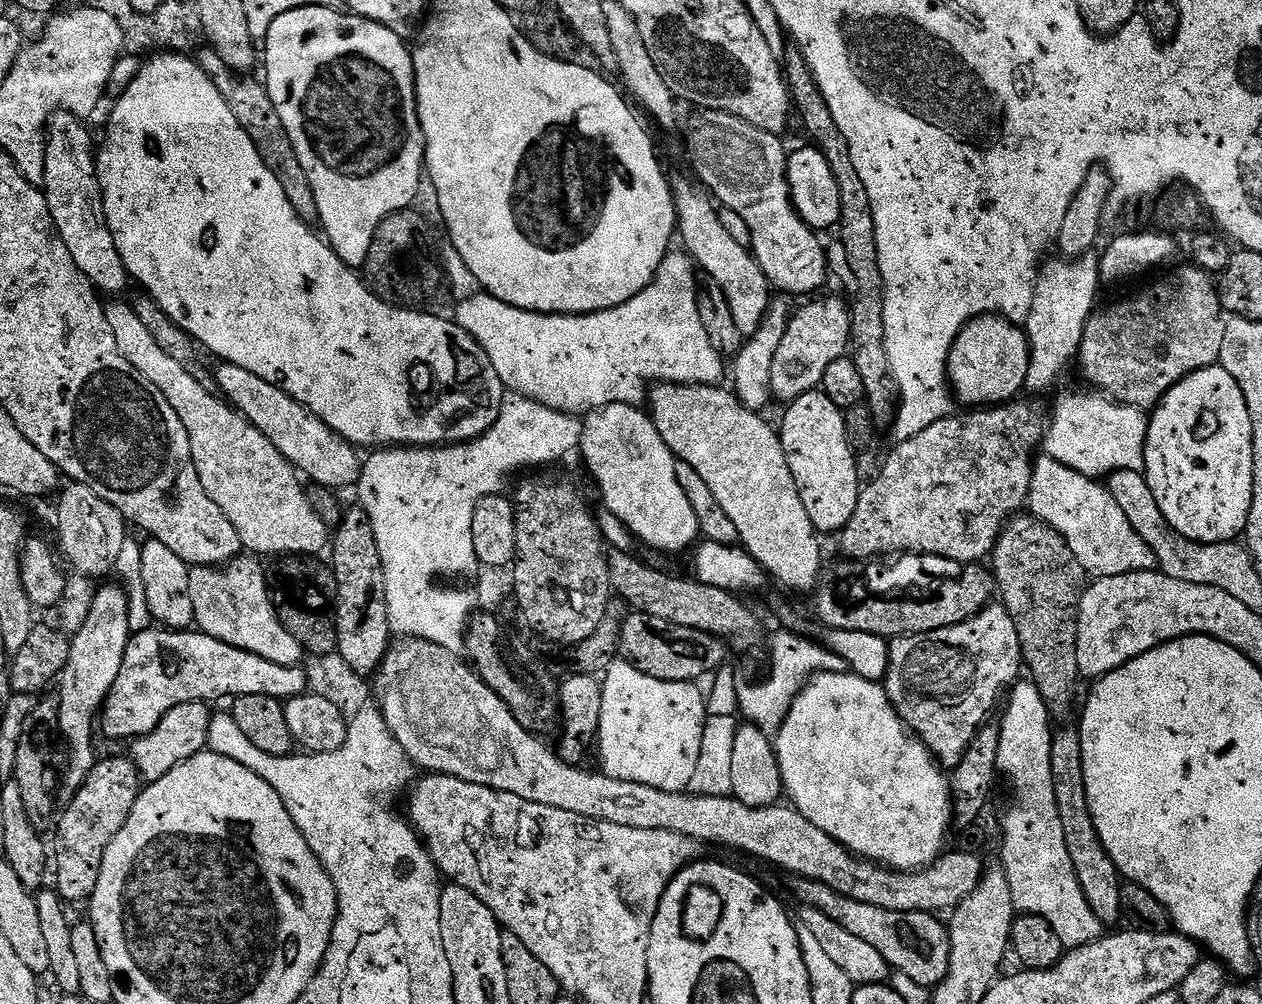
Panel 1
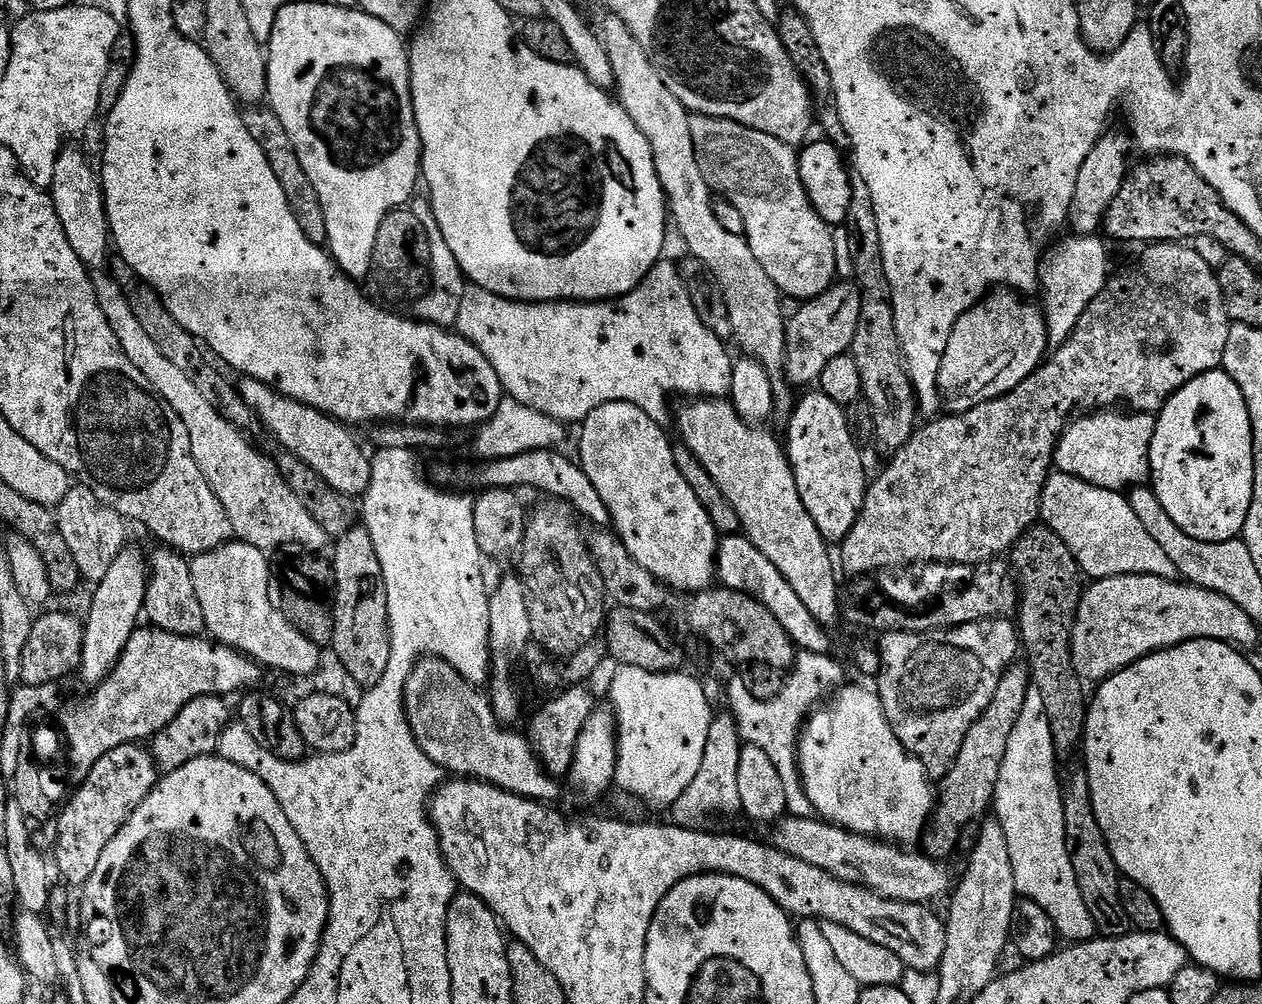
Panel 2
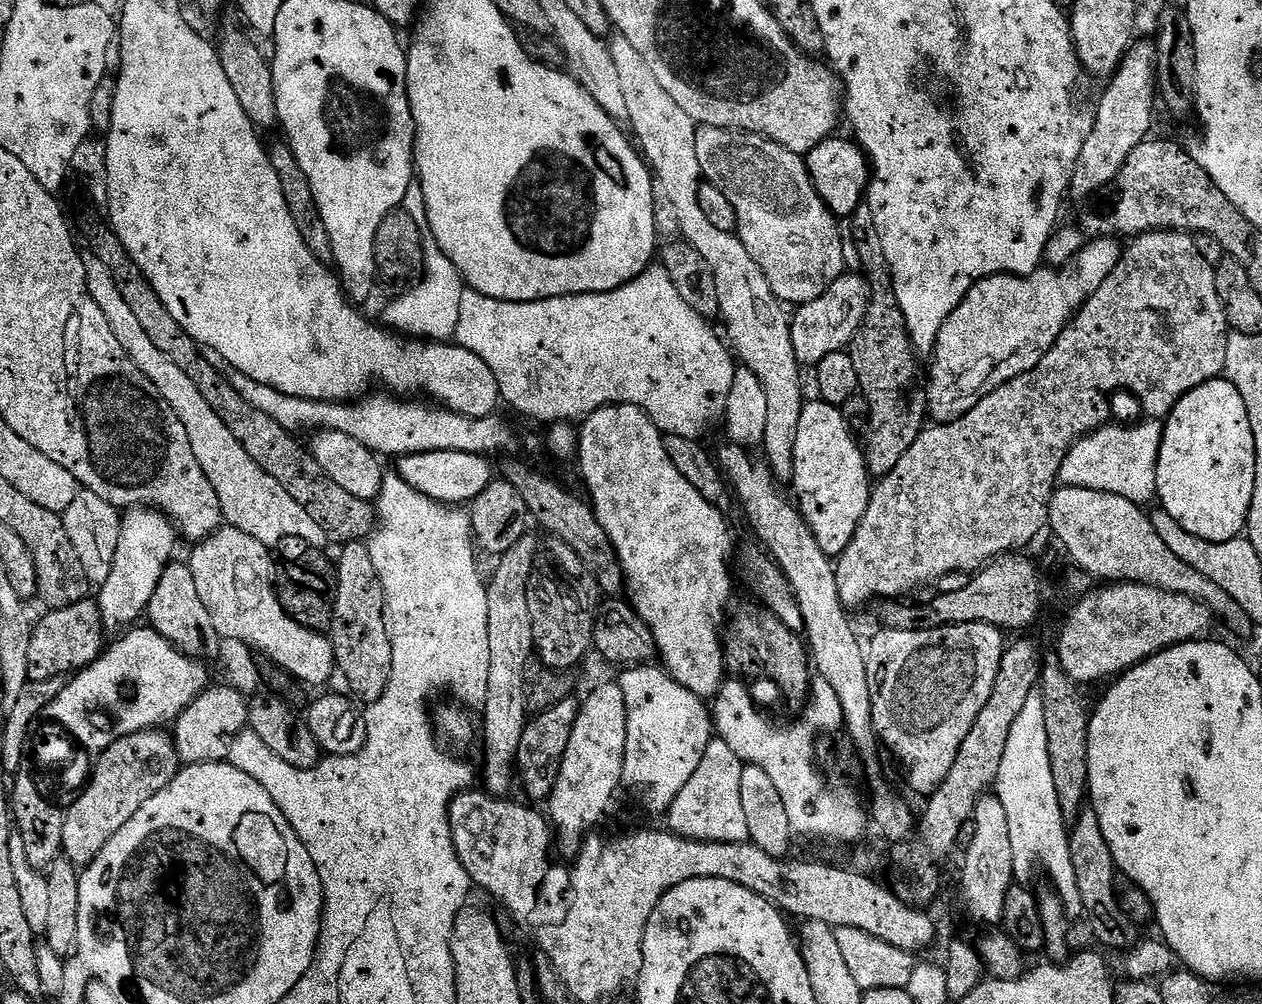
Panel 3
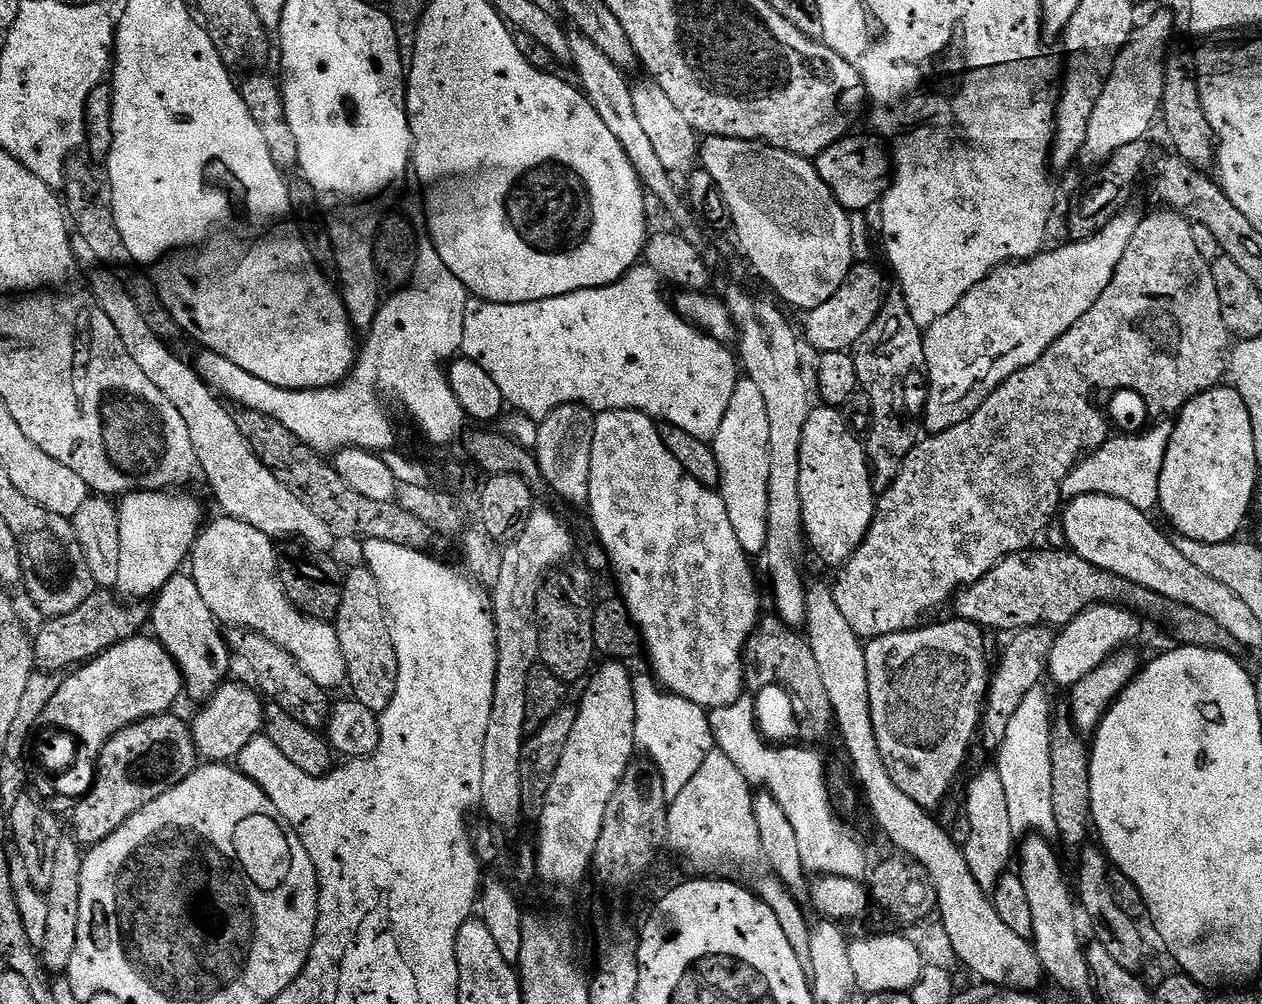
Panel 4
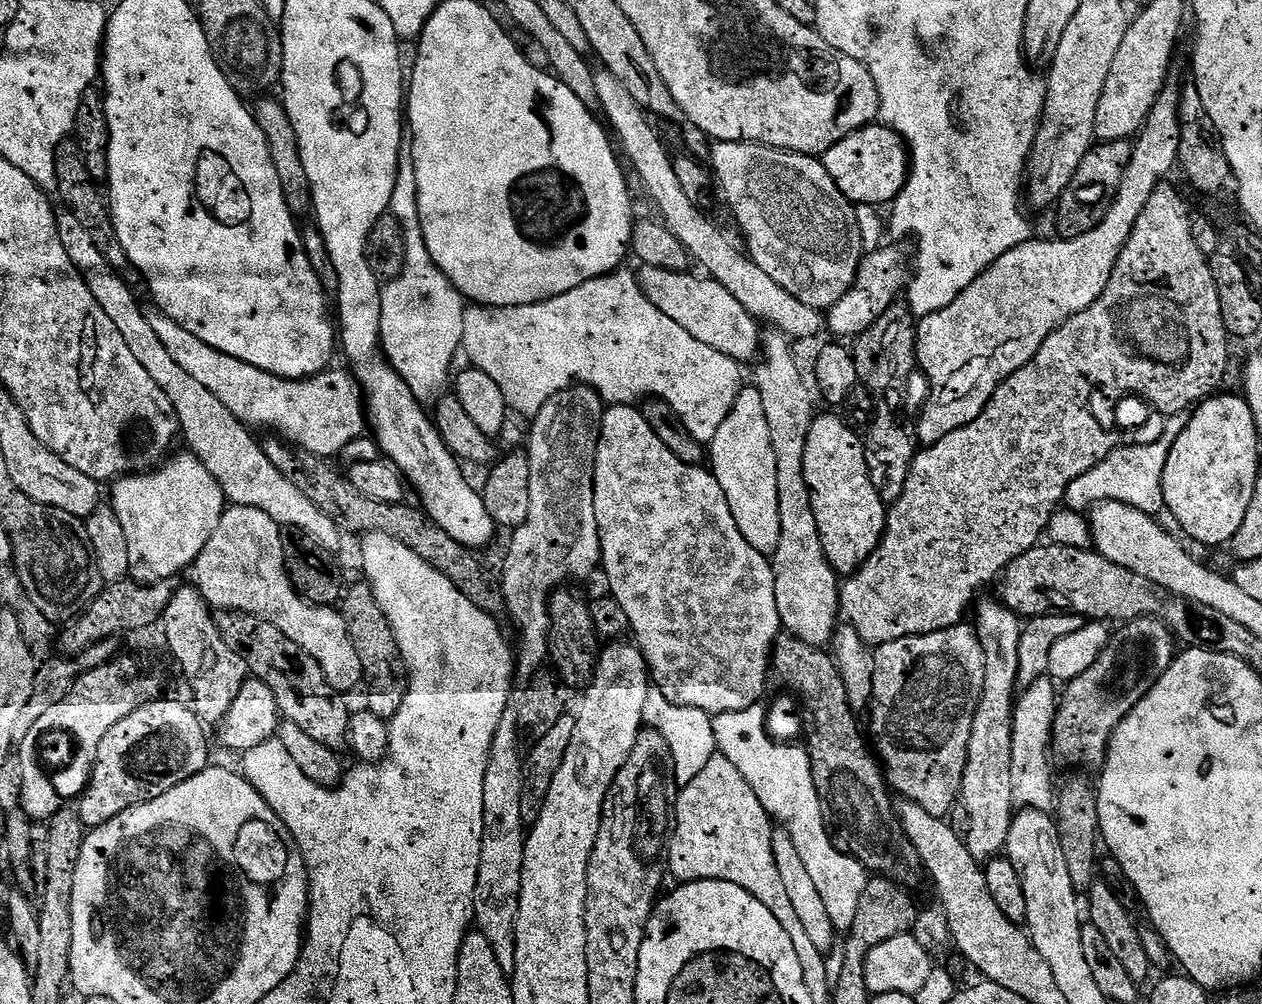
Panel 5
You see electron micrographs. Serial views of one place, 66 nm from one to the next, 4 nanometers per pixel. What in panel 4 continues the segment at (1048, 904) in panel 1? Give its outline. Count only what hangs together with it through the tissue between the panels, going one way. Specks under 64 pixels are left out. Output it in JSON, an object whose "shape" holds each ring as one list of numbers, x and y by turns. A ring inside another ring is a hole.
{"shape":[[1043,683,1034,686,1006,726,1006,738,998,746,998,771,1006,789,1010,826,1017,834,1052,834,1056,831,1051,786,1051,730,1054,713,1052,696]]}

